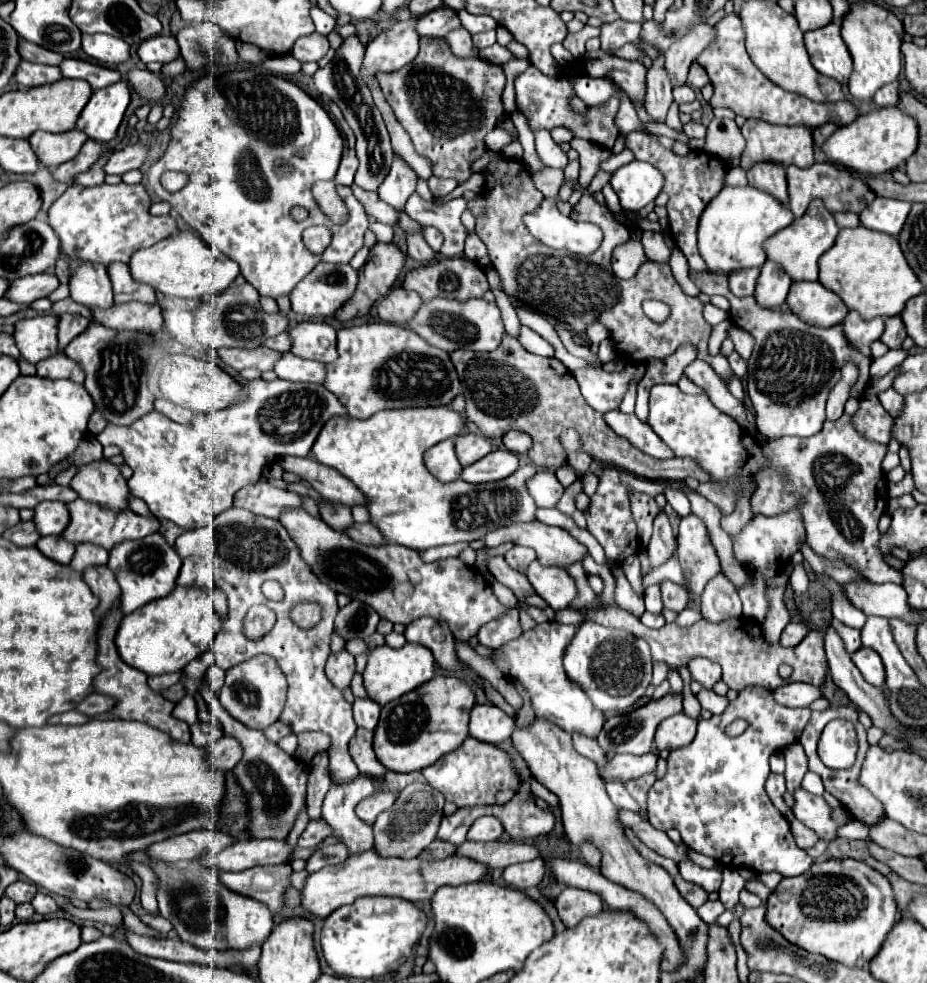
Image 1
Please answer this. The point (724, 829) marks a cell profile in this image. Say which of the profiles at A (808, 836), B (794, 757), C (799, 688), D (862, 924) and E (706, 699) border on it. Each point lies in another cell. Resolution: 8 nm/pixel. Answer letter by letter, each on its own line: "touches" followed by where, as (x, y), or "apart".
A: touches (794, 838)
B: touches (789, 744)
C: touches (785, 705)
D: touches (800, 874)
E: touches (723, 711)

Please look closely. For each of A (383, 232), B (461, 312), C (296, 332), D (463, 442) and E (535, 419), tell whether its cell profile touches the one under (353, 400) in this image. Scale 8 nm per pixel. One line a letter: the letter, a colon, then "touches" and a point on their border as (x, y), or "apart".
A: apart
B: touches (427, 341)
C: touches (336, 349)
D: apart
E: touches (455, 372)

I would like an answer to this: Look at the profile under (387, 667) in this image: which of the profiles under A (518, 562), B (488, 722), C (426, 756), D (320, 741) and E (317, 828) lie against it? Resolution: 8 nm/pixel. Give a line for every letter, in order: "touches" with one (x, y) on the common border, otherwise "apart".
A: apart
B: apart
C: touches (411, 689)
D: apart
E: apart

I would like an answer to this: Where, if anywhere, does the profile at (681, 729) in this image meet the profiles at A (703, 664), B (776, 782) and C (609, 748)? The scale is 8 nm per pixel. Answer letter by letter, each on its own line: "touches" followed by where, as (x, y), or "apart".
A: apart
B: apart
C: touches (660, 722)

